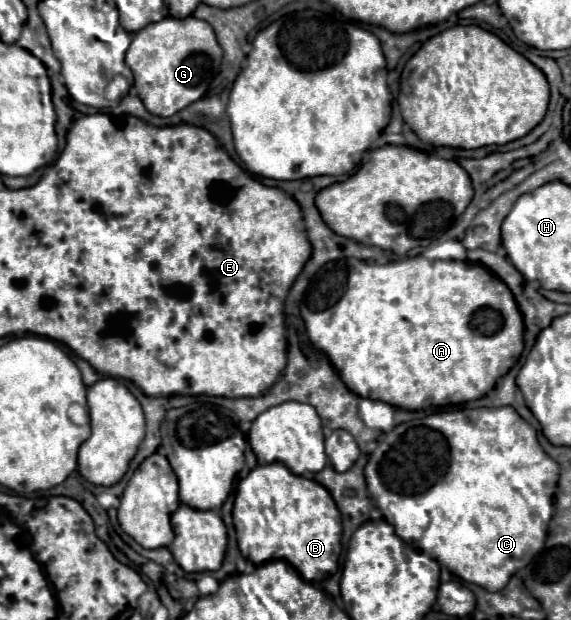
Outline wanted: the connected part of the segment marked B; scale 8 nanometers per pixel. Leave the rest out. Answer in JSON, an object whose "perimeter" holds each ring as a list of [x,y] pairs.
{"perimeter":[[[282,463],[258,465],[240,481],[234,501],[234,527],[242,555],[256,565],[272,559],[288,561],[310,583],[338,571],[342,519],[334,499],[320,483],[294,475]]]}

